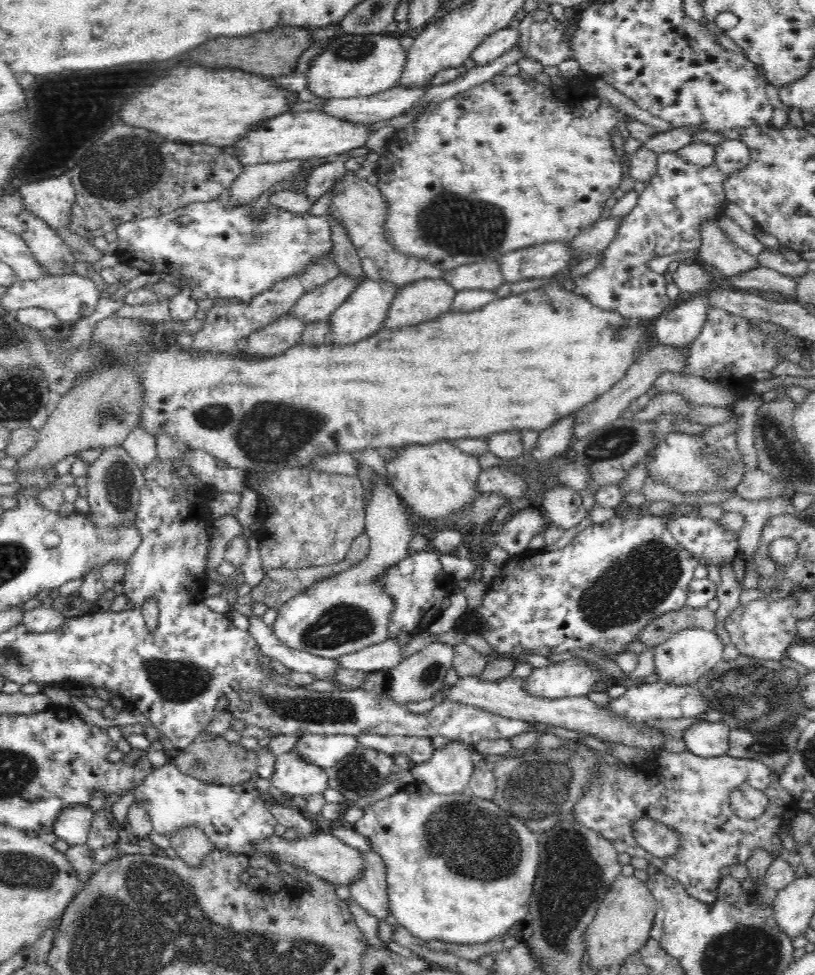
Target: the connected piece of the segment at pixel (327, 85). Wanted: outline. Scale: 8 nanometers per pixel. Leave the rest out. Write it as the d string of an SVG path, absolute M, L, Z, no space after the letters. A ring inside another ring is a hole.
M341 34L331 39L324 53L310 64L307 74L308 90L320 98L354 98L372 96L394 88L400 82L407 60L407 51L402 48L395 34Z

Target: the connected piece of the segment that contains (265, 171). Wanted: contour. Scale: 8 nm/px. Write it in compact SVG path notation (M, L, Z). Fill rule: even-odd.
M281 160L279 163L248 165L222 196L228 205L247 205L279 182L292 178L302 168L303 160Z

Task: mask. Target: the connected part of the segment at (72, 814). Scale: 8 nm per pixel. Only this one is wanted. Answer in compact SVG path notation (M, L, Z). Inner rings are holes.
M73 804L64 807L53 824L53 833L67 841L69 846L86 844L94 815L88 805Z

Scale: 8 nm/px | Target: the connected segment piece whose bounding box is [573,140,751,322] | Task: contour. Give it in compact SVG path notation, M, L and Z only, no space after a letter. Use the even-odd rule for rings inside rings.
M724 140L721 143L718 143L716 146L716 156L714 156L714 164L712 166L700 166L699 164L688 164L686 160L682 160L675 152L665 152L658 155L657 169L656 174L646 182L646 189L644 189L640 194L637 200L637 205L624 217L622 217L622 222L620 222L620 228L616 232L615 238L612 241L612 244L609 244L609 247L603 252L604 258L598 266L585 274L584 276L579 276L574 278L574 289L573 291L584 298L587 298L593 305L596 305L598 308L604 310L612 310L614 312L619 312L622 316L631 318L632 320L638 321L648 321L655 316L659 316L664 313L672 303L668 296L666 295L666 279L662 278L647 278L646 276L656 276L654 271L648 267L648 262L654 259L655 257L668 256L669 254L676 254L676 252L684 252L684 250L699 250L701 245L701 234L700 234L700 225L712 217L718 218L723 213L722 202L726 201L726 195L724 190L724 181L727 180L728 175L736 172L738 169L744 168L750 160L750 149L742 141L738 140Z

